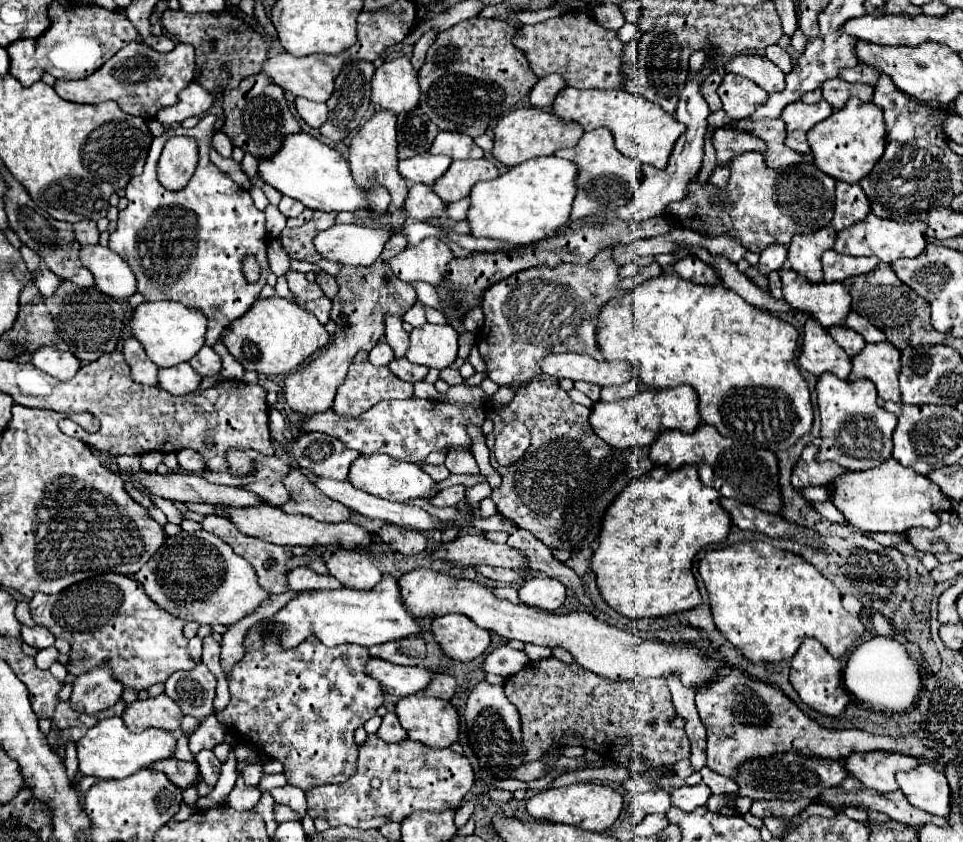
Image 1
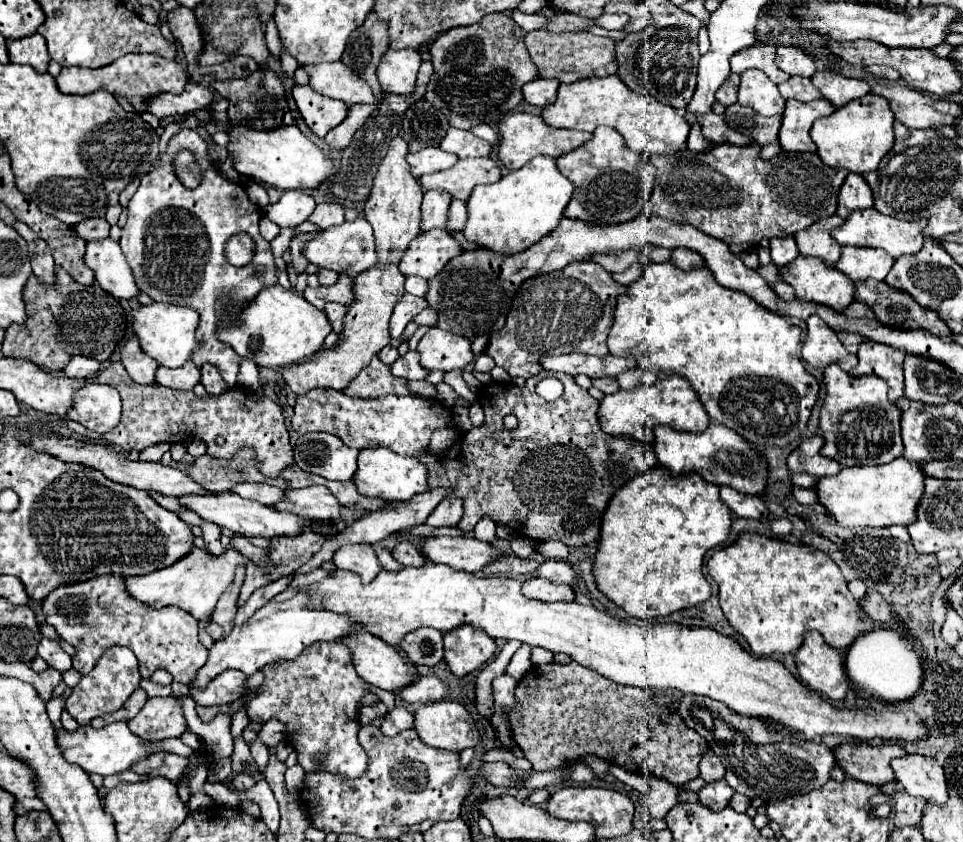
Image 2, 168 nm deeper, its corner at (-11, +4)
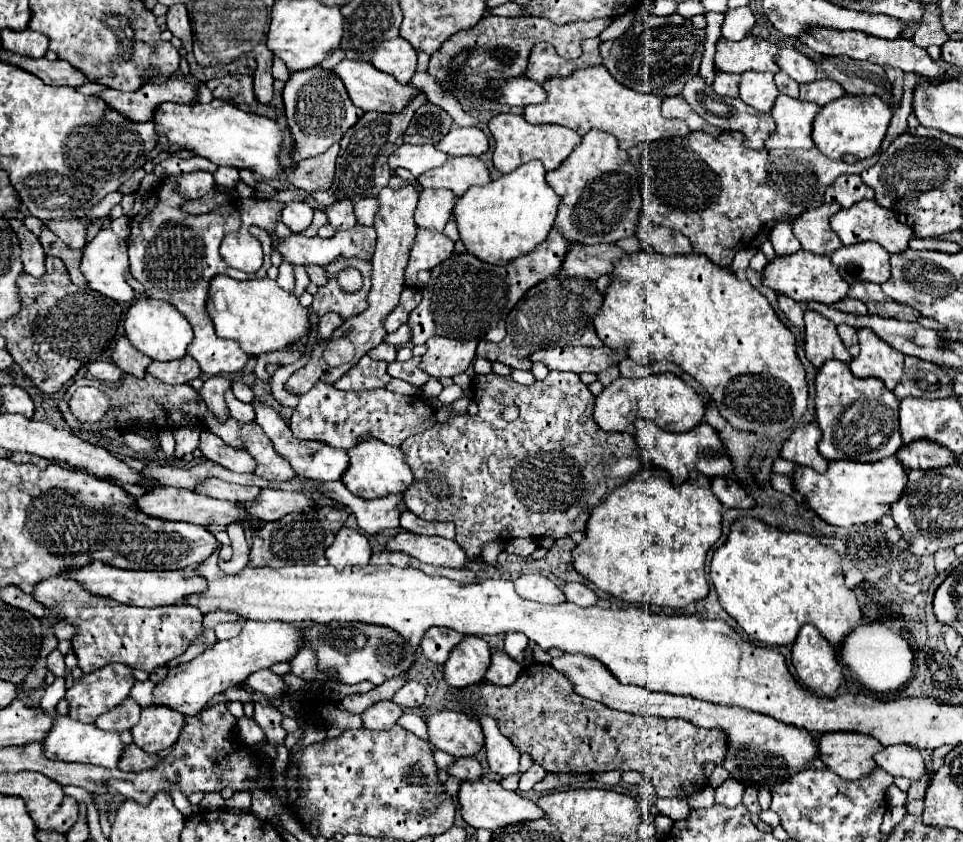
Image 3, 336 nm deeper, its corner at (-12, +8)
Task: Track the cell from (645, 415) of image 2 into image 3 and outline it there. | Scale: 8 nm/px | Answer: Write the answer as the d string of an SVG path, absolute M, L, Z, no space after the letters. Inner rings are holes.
M658 373L644 379L618 377L616 383L604 387L604 391L596 397L594 421L604 431L618 431L618 433L630 433L630 435L636 433L634 421L638 417L644 417L656 423L660 429L688 431L698 423L702 423L704 409L706 407L702 397L674 373Z

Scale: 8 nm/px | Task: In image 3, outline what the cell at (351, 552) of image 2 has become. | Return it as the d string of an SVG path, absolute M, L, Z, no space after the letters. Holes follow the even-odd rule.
M342 527L336 533L336 539L332 543L332 547L328 547L326 551L326 559L330 565L334 565L336 569L344 569L348 565L368 565L370 561L370 543L366 539L364 533L360 533L358 529L350 529L350 527Z

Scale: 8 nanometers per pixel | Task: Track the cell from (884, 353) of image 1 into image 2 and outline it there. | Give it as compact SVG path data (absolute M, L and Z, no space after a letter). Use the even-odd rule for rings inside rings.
M871 339L863 341L859 347L859 365L851 371L851 375L877 375L889 385L889 399L897 401L903 397L903 359L905 351L895 347L887 347L883 343L875 343Z

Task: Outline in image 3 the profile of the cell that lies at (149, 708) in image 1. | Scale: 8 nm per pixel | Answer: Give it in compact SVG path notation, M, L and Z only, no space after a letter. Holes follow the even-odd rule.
M144 707L138 725L132 727L132 741L146 753L160 753L178 741L184 715L168 707Z

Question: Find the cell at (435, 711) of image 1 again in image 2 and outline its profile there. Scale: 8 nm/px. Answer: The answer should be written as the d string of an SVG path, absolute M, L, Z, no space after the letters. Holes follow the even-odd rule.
M437 701L415 711L415 731L423 743L435 749L463 751L479 743L479 733L471 713L463 703Z

